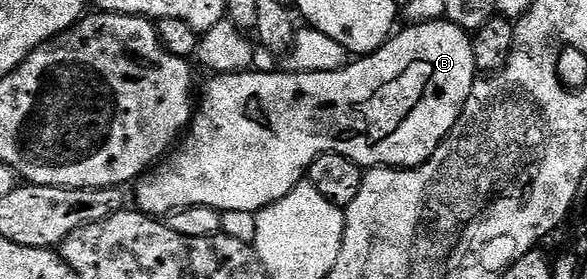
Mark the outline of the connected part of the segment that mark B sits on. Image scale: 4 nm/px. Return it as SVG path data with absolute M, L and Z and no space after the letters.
M443 17L427 23L406 25L387 39L379 51L373 51L371 55L363 55L347 62L339 71L258 71L251 69L237 73L218 73L206 83L206 88L201 88L200 102L197 104L194 117L190 121L184 138L155 166L147 170L137 180L132 191L132 199L136 202L137 210L143 215L151 217L166 217L171 211L179 211L185 207L215 207L217 211L248 211L257 213L263 211L268 205L280 201L293 187L303 182L304 176L309 172L312 161L324 153L340 153L352 161L356 161L359 167L369 169L372 167L418 167L421 163L427 163L436 153L446 134L456 125L468 97L472 93L476 82L476 68L474 66L474 44L471 36L462 27L451 23Z

